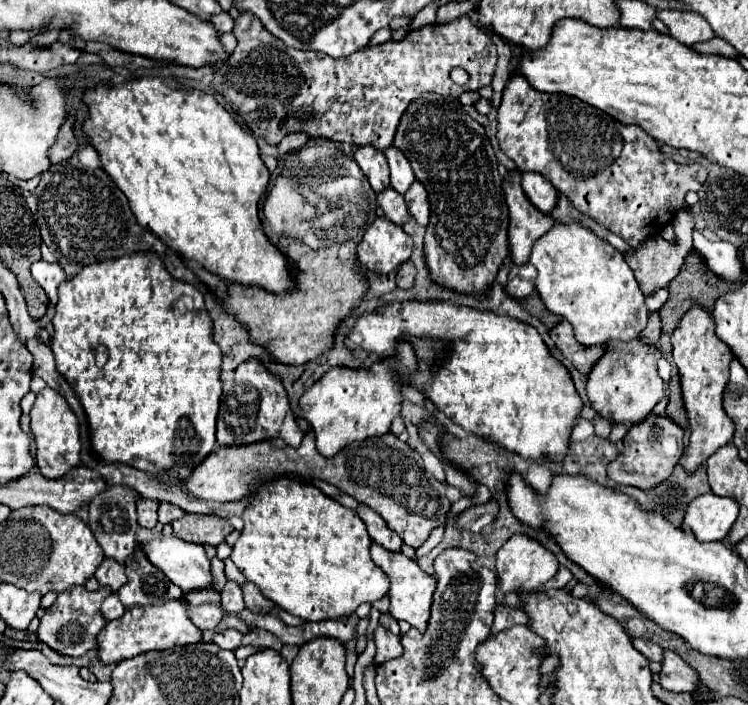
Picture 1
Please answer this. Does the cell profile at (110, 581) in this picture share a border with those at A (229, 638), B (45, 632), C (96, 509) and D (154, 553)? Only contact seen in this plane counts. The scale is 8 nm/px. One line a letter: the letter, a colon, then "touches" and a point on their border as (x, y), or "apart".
A: apart
B: touches (107, 588)
C: touches (114, 560)
D: apart

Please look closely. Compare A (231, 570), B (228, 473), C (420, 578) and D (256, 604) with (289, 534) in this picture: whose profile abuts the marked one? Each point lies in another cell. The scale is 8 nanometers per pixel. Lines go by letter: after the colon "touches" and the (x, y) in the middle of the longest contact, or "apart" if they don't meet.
A: touches (238, 568)
B: touches (277, 477)
C: touches (379, 567)
D: touches (262, 593)

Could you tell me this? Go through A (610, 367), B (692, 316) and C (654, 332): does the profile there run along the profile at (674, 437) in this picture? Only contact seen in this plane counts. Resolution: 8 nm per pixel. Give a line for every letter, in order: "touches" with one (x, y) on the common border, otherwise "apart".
A: touches (641, 422)
B: touches (681, 456)
C: apart

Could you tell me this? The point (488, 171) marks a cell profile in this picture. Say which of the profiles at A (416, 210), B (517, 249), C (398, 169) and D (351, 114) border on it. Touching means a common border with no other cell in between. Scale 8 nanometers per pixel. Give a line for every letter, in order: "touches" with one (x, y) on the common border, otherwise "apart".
A: touches (427, 197)
B: touches (507, 217)
C: touches (406, 158)
D: touches (413, 103)

